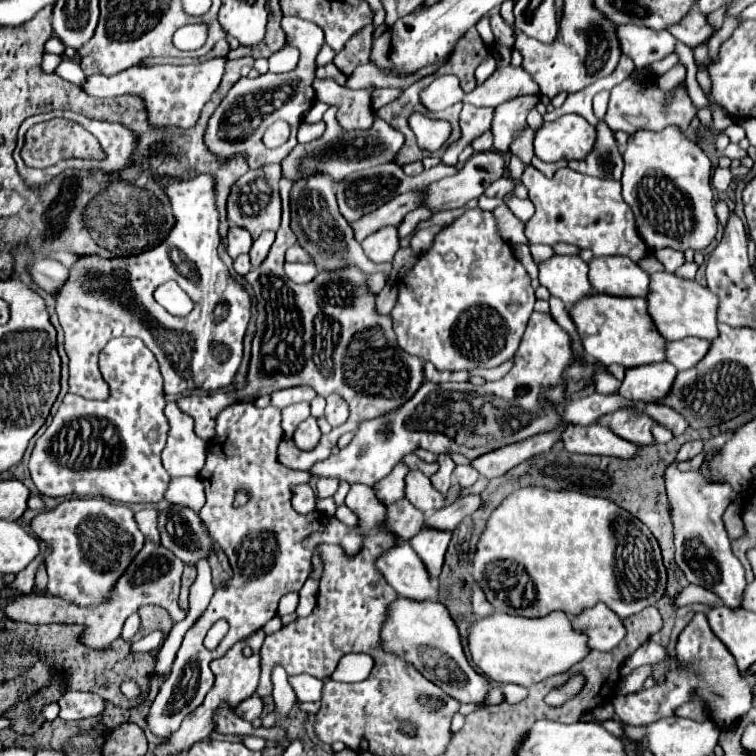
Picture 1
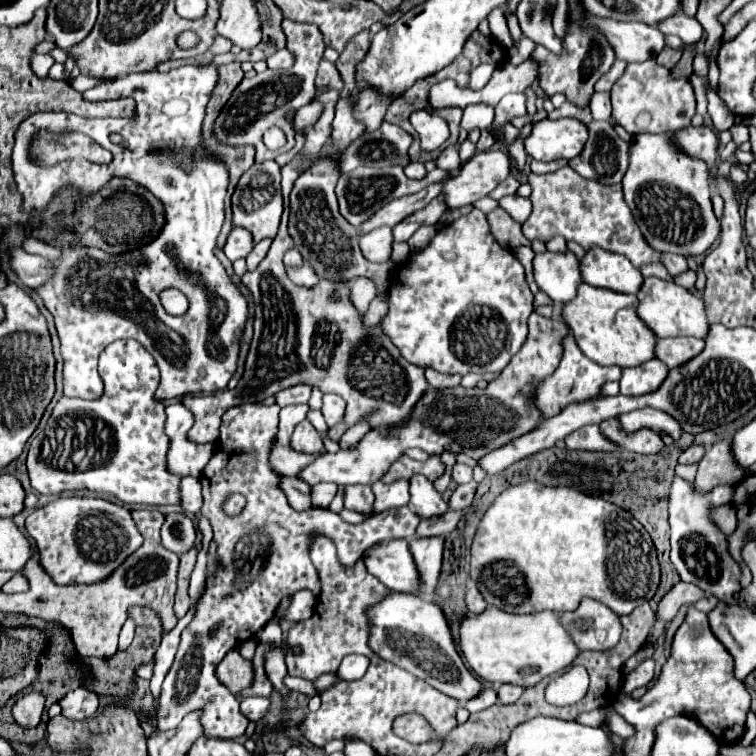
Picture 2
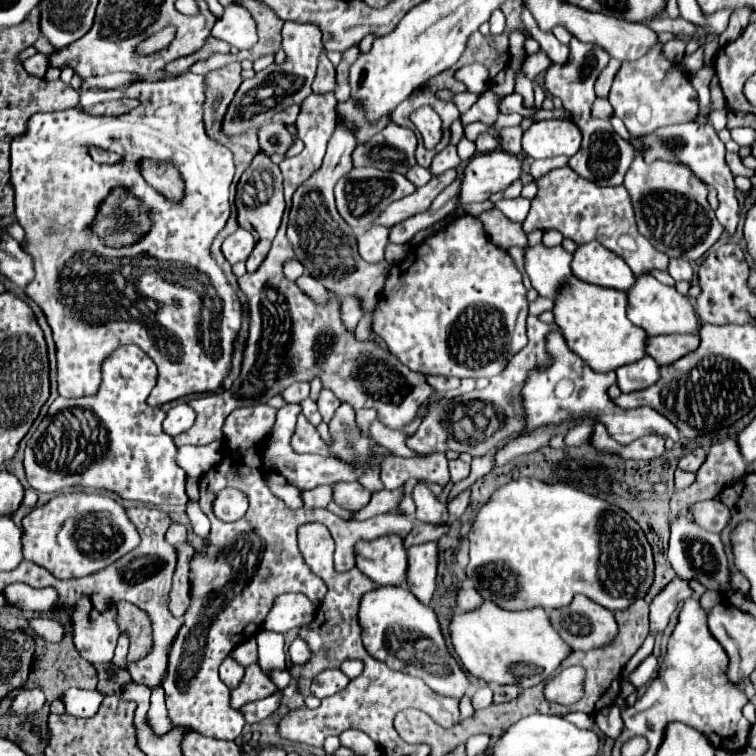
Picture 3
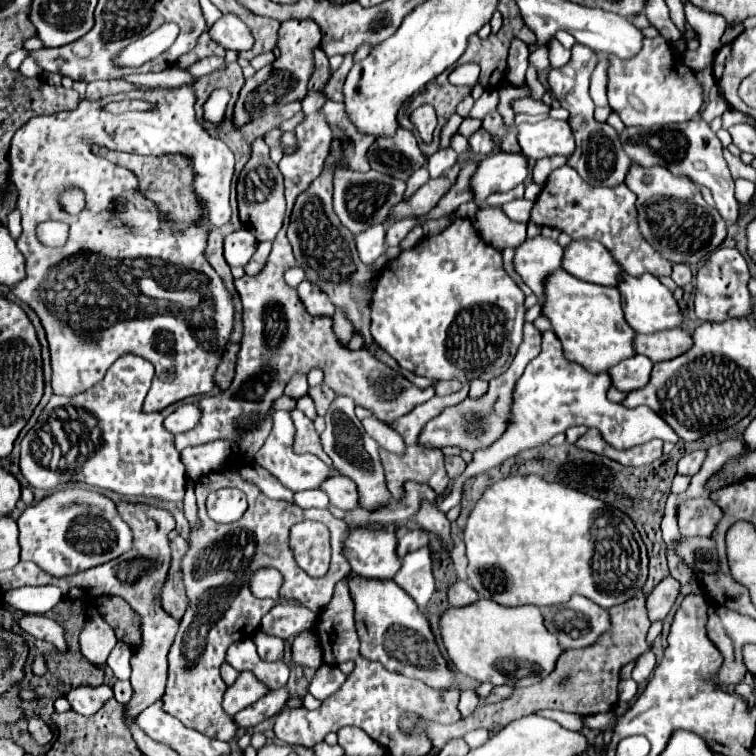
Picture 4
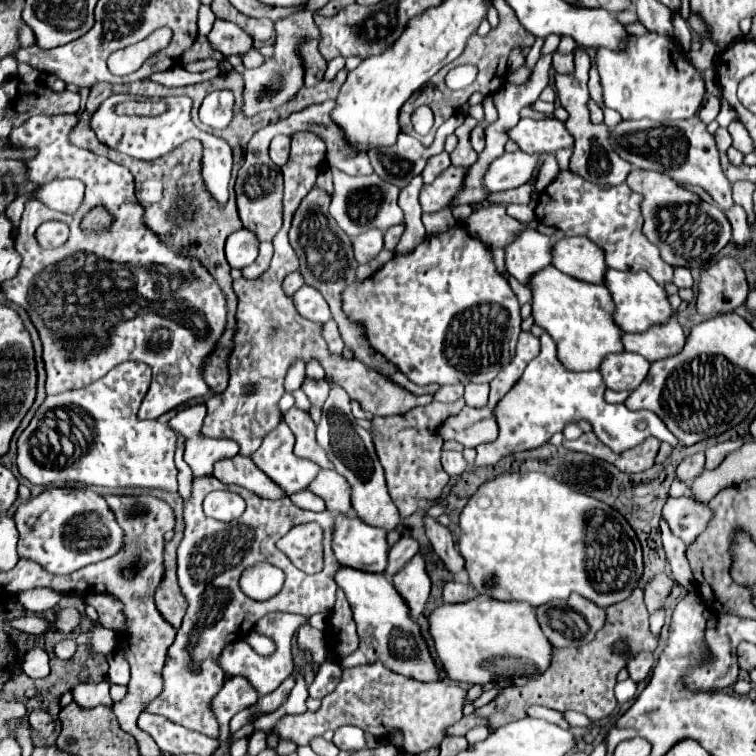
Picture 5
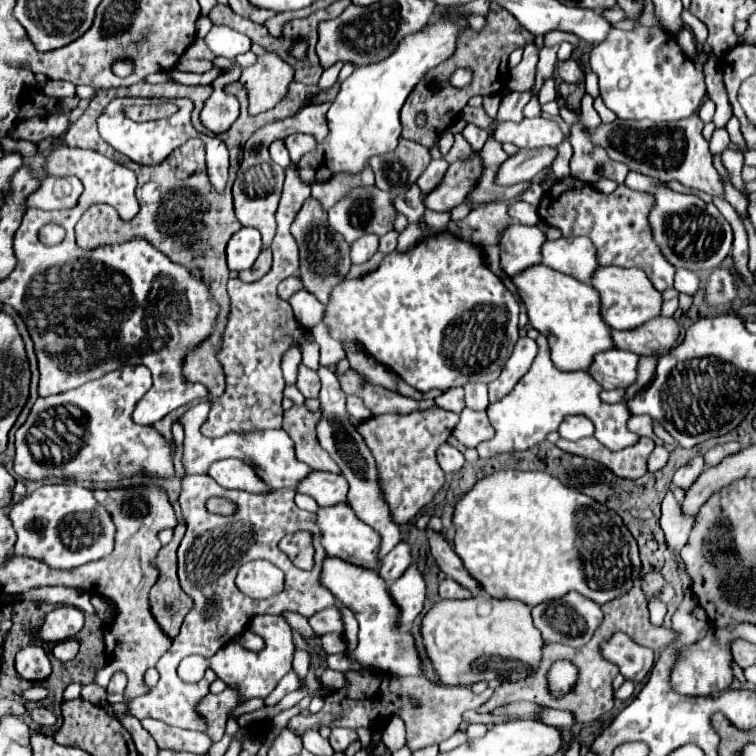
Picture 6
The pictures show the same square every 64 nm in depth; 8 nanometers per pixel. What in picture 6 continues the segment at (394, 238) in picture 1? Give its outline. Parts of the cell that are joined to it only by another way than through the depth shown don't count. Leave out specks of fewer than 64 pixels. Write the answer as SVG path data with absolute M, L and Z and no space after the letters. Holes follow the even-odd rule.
M368 234L368 236L358 238L352 244L352 262L362 264L362 262L370 260L378 252L378 240L380 240L380 236L376 236L376 234Z

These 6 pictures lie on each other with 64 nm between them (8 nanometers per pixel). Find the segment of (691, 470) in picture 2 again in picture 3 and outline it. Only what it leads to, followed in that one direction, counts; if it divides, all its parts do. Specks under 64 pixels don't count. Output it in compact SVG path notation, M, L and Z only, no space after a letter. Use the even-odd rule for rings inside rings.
M677 468L674 473L674 484L676 490L682 490L692 484L695 480L695 473L685 472Z

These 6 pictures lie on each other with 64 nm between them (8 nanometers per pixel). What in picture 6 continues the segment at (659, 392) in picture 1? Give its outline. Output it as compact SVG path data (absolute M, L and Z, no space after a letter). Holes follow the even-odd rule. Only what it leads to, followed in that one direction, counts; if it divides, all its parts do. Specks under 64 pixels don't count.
M612 348L608 352L596 354L588 372L606 390L628 388L638 378L638 360L640 360L638 354Z

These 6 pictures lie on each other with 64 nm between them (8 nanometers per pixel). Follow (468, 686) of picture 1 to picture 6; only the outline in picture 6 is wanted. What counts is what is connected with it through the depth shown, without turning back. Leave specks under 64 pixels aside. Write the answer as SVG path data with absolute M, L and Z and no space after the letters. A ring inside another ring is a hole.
M326 558L322 584L336 596L340 604L350 608L360 624L358 648L350 652L350 660L360 666L380 668L390 674L400 676L422 676L422 660L414 646L414 636L408 630L400 628L400 608L392 602L386 582L374 570L364 570L342 562L340 558Z

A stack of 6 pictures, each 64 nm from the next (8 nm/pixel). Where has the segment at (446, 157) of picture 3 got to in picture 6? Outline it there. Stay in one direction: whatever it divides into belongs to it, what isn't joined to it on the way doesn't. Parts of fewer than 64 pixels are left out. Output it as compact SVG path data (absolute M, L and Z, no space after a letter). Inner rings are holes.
M432 160L428 164L428 168L418 178L418 186L422 188L422 194L428 194L432 188L438 186L438 182L442 180L446 168L448 168L448 162L446 160Z

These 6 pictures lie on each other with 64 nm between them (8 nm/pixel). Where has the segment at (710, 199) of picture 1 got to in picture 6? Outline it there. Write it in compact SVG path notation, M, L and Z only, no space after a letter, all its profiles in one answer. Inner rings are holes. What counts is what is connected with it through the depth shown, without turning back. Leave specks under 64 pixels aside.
M630 172L624 182L628 188L648 192L654 196L654 206L648 214L654 242L660 246L664 258L676 266L692 272L706 272L718 268L732 252L732 228L714 204L706 204L694 194L680 194L656 178L646 178L640 172Z

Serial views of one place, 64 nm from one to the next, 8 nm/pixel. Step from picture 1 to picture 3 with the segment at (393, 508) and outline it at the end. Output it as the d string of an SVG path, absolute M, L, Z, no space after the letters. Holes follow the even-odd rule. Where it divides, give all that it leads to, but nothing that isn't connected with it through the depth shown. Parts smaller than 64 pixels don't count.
M260 404L260 406L244 406L240 410L234 410L224 424L224 458L220 458L220 462L208 470L208 474L204 474L200 478L200 508L202 512L210 518L212 522L212 530L210 530L210 544L198 552L192 562L190 562L190 576L194 578L192 584L192 604L188 608L188 612L184 614L184 624L176 636L176 642L172 646L170 652L170 662L168 662L168 676L164 678L166 684L166 708L168 708L168 718L174 724L184 724L194 728L196 732L217 738L220 740L236 740L246 722L244 716L230 706L230 690L228 686L218 678L218 666L222 664L222 660L230 654L232 648L236 648L240 642L248 640L252 634L256 634L264 622L264 618L268 616L272 602L276 596L286 594L286 592L302 592L308 598L312 598L314 604L320 604L324 594L326 594L326 586L322 582L322 578L318 578L306 564L304 564L304 556L298 548L298 528L302 524L308 522L320 522L324 524L328 530L332 530L332 538L338 546L338 572L346 572L350 568L356 566L356 554L354 554L354 546L362 540L374 540L380 536L388 536L388 534L400 534L406 536L408 530L414 528L414 520L408 518L406 514L400 514L398 510L394 512L386 512L386 514L378 514L370 520L364 522L348 522L342 520L340 516L332 514L326 508L300 508L300 510L292 510L288 508L280 498L274 498L274 494L268 490L266 484L266 470L262 464L262 454L260 444L268 438L268 434L272 432L272 426L276 422L276 408L270 408L268 404ZM222 488L238 488L242 490L248 498L250 498L250 508L246 512L246 516L242 516L236 522L222 522L212 514L212 502L214 502L214 494Z

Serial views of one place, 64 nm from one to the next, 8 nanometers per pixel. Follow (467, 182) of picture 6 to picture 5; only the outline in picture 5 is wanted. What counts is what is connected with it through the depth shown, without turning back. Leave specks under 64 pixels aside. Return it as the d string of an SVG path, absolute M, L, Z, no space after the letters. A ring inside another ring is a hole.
M450 166L432 184L422 186L420 190L422 212L438 212L440 208L446 208L448 202L454 198L454 194L462 188L464 172L466 172L464 168Z

